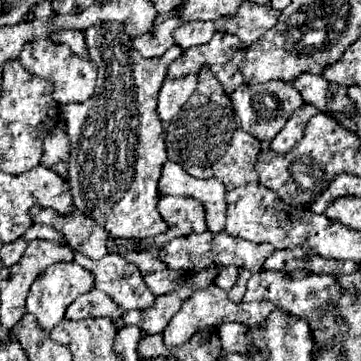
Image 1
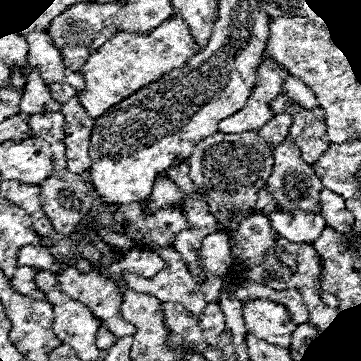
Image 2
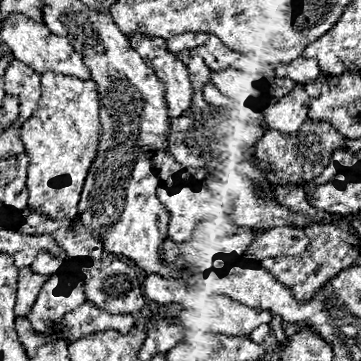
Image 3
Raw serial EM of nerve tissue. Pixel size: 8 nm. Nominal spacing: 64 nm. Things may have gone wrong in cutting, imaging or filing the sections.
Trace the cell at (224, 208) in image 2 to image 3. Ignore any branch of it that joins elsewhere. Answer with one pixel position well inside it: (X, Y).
(207, 137)

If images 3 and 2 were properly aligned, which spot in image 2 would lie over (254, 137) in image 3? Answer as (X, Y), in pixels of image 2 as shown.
(251, 209)

